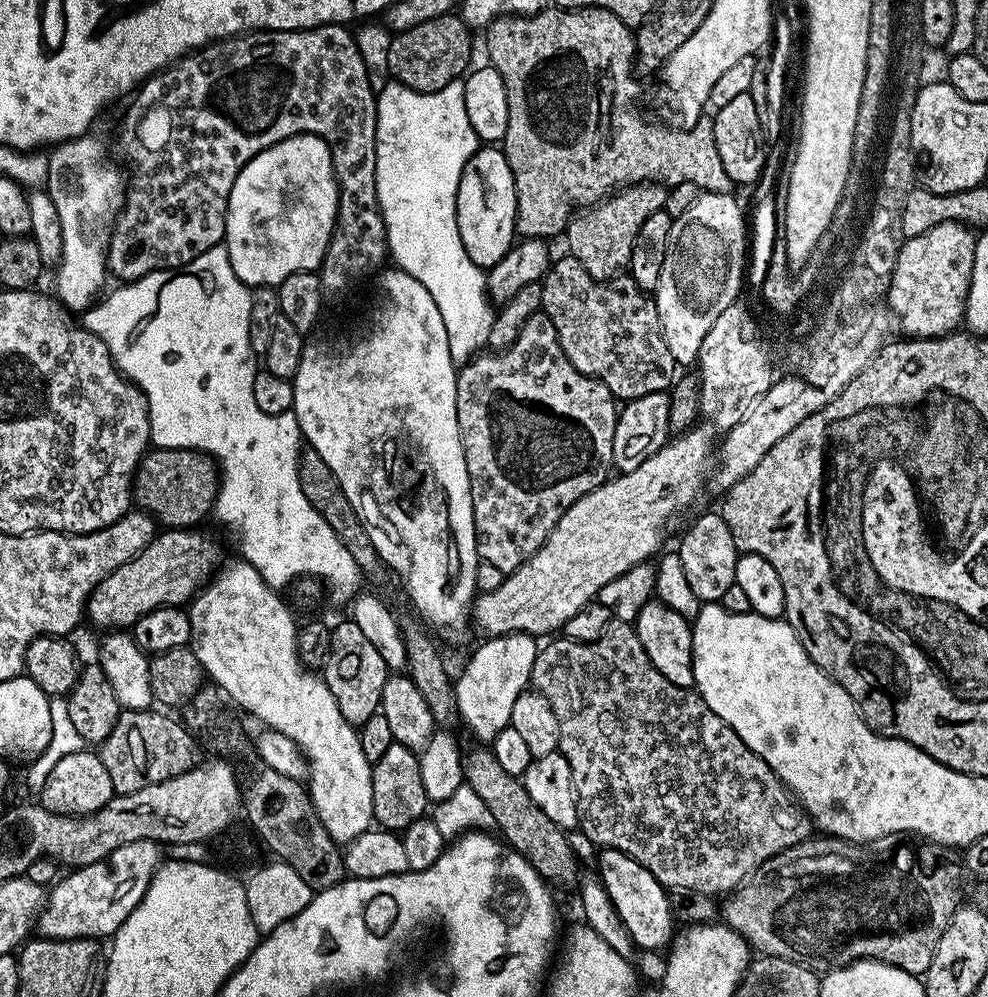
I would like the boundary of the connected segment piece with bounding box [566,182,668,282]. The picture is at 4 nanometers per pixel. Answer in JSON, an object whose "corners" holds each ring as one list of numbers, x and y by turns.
{"corners":[[649,182,647,184,629,184,621,188,607,200,591,205,579,214,573,215,568,222,567,251,578,260,597,282,608,282,621,275,627,269,638,230,650,214,661,211,666,202,668,188,665,185]]}

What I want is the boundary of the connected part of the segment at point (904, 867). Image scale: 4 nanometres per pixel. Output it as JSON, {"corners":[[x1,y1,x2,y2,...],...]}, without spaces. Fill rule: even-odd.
{"corners":[[827,834,817,835,815,838,809,838,802,841,798,846,790,846,790,850,782,850,774,858,770,858,763,864,762,867,749,879,747,882,740,885,735,892,731,893,727,897,728,900,723,901,722,904,722,920,723,923,727,924,729,928,734,929,741,938,743,938,746,943,748,943,749,949,755,950,757,953,766,955,766,956,777,956,778,958,786,958,790,962,798,962,799,964,805,964,807,968,815,970,817,973,823,974,834,968,844,968,847,964,853,964,855,960,881,960,886,962,890,966,898,966,898,970,906,970,912,976,923,977,924,973,927,972,928,967,930,966,930,958,934,958,934,950,938,950,938,938,942,938,942,930,946,930,946,926,950,922,950,918,956,912,957,908,961,907,962,900,960,900,960,888,956,885,956,880,952,877,952,872,950,869,946,868,944,865,939,864,936,861,936,856,931,852,933,849,924,842,917,843,920,844,917,848,884,848,879,852,879,847,876,846,865,846,863,844,854,844,851,840,840,840,836,836,830,836]]}

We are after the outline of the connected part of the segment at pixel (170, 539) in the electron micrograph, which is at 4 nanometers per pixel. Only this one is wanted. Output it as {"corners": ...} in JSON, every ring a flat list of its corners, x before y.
{"corners":[[174,528,161,531,153,536,150,543,138,555,130,558,114,574,110,574,92,592,86,605,87,619,92,619,103,630,128,630,138,622,140,616,146,615,155,608,174,608,184,606,192,597,208,583,210,577,217,571,220,560,220,548,207,536,204,530,190,528]]}

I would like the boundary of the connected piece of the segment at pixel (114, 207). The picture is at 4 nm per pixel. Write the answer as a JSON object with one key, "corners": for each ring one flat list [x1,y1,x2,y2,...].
{"corners":[[92,134,55,145,47,153,47,158,46,189,58,210,62,226,61,256,54,268,55,295,69,313,80,314,91,308,101,295,100,287,104,284,108,263,109,229,124,206,126,176,124,180,123,174,108,161,103,142,95,140]]}

